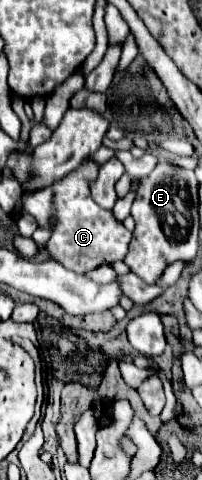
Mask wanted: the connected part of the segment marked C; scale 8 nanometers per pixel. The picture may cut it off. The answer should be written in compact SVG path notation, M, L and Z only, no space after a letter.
M88 163L88 165L80 167L76 173L66 175L66 179L60 179L52 187L22 195L24 211L30 213L40 227L44 227L48 223L52 213L58 217L52 237L46 243L46 251L50 251L50 255L58 263L62 263L64 267L68 267L76 273L84 273L84 271L96 269L100 265L110 265L114 261L122 261L128 251L128 243L132 239L132 233L114 219L112 211L98 207L90 199L88 179L94 179L96 173L98 173L98 165Z

